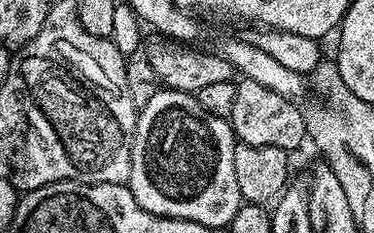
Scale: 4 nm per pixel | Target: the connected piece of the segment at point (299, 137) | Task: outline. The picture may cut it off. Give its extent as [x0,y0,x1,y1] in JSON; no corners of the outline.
[227,79,306,154]

